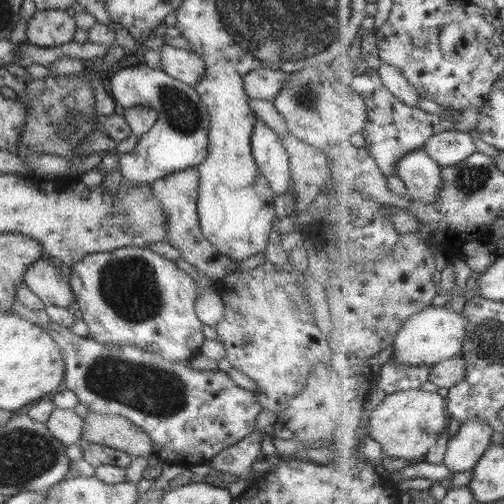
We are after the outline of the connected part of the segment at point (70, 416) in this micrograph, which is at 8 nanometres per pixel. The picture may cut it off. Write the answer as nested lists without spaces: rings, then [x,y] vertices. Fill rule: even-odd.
[[[55,408],[51,411],[45,426],[53,438],[67,447],[76,444],[77,439],[81,438],[83,419],[77,416],[73,409]]]

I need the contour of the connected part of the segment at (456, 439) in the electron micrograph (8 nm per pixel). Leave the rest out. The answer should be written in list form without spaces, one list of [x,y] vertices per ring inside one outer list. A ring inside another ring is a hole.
[[[469,421],[460,425],[446,445],[444,463],[457,474],[474,469],[485,451],[492,445],[495,429],[487,421]]]

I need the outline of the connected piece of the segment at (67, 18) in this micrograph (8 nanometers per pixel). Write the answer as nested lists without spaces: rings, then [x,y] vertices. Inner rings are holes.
[[[36,10],[26,23],[26,41],[37,47],[73,46],[75,27],[71,11]]]

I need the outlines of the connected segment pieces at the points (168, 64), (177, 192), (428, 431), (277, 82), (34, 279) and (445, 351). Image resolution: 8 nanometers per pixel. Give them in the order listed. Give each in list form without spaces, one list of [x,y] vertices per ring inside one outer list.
[[[161,46],[161,69],[178,82],[193,87],[205,75],[201,57],[191,50],[180,50],[171,46]]]
[[[195,167],[159,178],[150,185],[150,188],[153,198],[159,202],[161,210],[165,212],[166,242],[179,252],[179,256],[185,262],[189,262],[199,274],[203,274],[213,281],[238,270],[239,261],[229,259],[227,255],[219,253],[200,231],[196,211],[198,173]]]
[[[411,389],[395,392],[373,410],[369,419],[367,445],[377,454],[407,459],[423,458],[437,444],[449,420],[447,403],[436,392]]]
[[[255,69],[243,76],[243,90],[249,98],[272,101],[288,80],[288,74],[277,69]]]
[[[39,257],[23,273],[23,284],[43,302],[44,305],[67,308],[75,302],[67,278],[63,278],[56,261]]]
[[[441,306],[427,307],[404,322],[402,330],[395,337],[391,359],[403,366],[421,366],[423,364],[432,366],[457,357],[462,354],[463,341],[467,337],[466,319],[463,311],[457,313]]]

